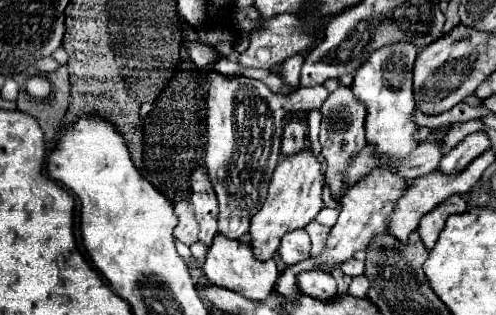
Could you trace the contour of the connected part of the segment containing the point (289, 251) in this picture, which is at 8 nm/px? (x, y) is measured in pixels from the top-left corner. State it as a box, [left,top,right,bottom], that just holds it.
[278,229,310,265]

